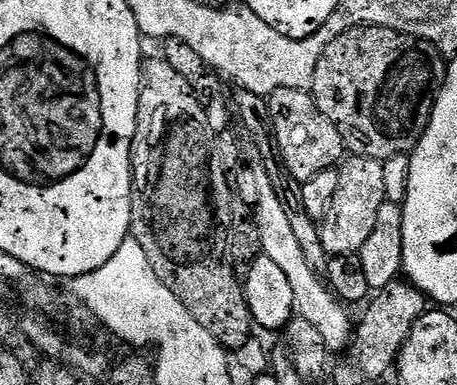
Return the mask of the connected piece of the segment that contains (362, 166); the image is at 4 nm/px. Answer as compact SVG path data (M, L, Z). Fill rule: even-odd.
M349 154L339 164L338 193L330 201L330 209L319 224L322 237L322 249L329 257L334 255L355 255L366 245L370 233L374 233L374 224L378 221L378 209L386 202L386 175L381 160L365 155Z

